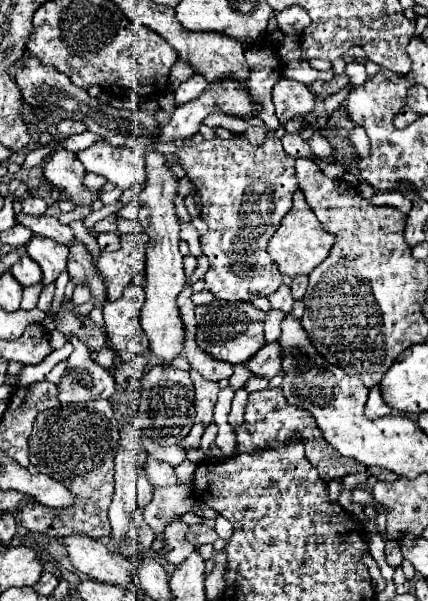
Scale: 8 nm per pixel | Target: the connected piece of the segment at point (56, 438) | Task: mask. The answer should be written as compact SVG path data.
M92 400L88 404L70 404L38 414L30 434L30 472L48 474L60 480L76 496L76 506L68 510L46 508L42 504L20 506L22 526L46 536L84 534L90 538L108 538L112 534L108 506L114 494L114 456L118 450L118 424L110 400Z

